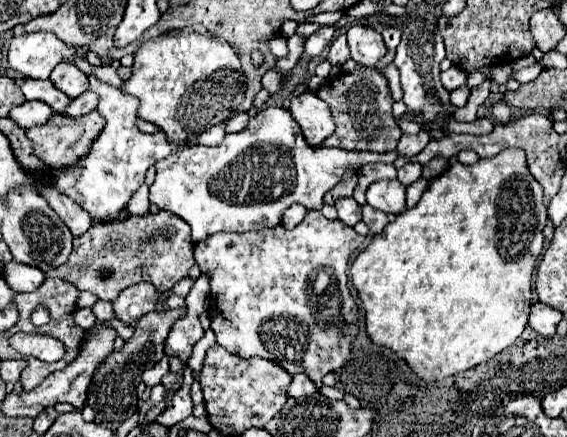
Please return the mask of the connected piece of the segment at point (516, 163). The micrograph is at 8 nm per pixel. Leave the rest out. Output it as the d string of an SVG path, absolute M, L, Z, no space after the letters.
M505 149L489 159L479 159L475 165L463 165L455 163L451 165L443 175L431 181L429 189L423 193L419 203L413 209L403 211L393 221L387 223L387 227L373 237L369 247L357 255L357 259L351 265L351 281L353 287L359 293L359 299L365 309L365 329L369 339L375 345L387 347L393 353L397 353L411 371L423 379L423 381L441 381L449 375L457 375L461 371L467 371L479 363L489 361L523 333L529 319L529 307L531 307L531 277L533 269L537 267L537 259L543 253L543 229L547 225L547 209L543 205L543 191L541 185L533 179L525 165L525 151L519 149Z

